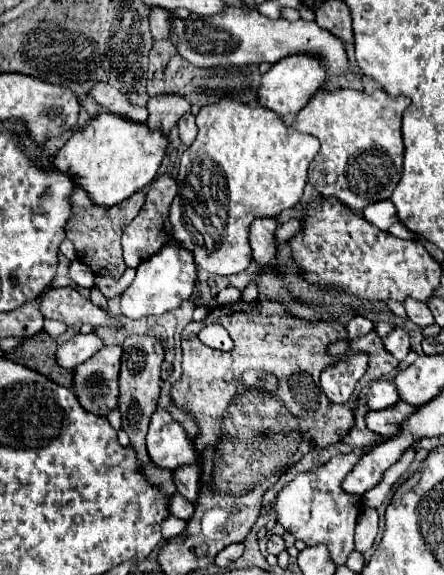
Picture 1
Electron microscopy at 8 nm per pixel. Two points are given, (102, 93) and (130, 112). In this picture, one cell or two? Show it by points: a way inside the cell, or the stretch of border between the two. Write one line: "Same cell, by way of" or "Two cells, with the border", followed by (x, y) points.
Same cell, by way of (115, 97)

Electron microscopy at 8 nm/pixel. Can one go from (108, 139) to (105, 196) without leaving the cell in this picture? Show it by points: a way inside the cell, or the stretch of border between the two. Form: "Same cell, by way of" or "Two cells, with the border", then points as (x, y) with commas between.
Same cell, by way of (116, 163)

